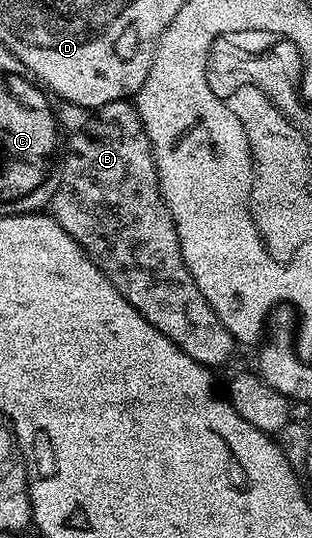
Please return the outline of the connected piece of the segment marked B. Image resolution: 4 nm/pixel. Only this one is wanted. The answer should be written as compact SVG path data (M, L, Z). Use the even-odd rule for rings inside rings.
M130 100L105 103L94 110L92 119L81 131L70 134L61 157L59 182L49 206L50 216L87 252L87 258L121 291L121 295L161 335L168 337L189 359L208 367L223 365L235 353L235 336L217 319L217 311L209 307L205 295L197 287L181 251L173 215L163 198L155 156L149 135L141 123L141 115Z

